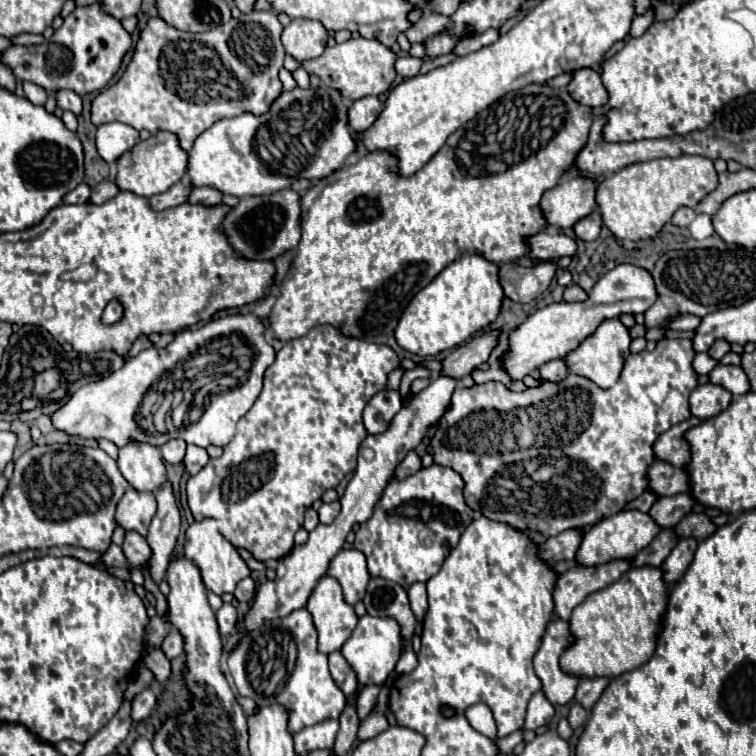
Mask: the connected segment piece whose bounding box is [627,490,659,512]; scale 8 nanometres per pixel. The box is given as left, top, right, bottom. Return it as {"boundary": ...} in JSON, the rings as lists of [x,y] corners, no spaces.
{"boundary":[[[649,490],[649,492],[643,492],[637,500],[629,502],[627,508],[639,508],[641,512],[649,512],[649,508],[651,508],[657,500],[659,500],[659,496],[657,496],[653,490]]]}

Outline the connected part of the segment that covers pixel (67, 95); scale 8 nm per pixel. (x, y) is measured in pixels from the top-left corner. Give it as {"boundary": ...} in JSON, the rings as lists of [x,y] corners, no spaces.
{"boundary":[[[59,90],[55,94],[57,98],[57,104],[63,108],[63,110],[71,110],[75,116],[81,116],[81,110],[83,110],[83,102],[81,102],[81,96],[77,96],[75,92],[71,90]]]}

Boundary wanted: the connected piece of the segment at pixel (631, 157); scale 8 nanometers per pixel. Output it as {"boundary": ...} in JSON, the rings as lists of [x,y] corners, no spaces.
{"boundary":[[[599,116],[595,118],[593,126],[591,126],[591,134],[589,134],[589,142],[587,146],[579,152],[575,168],[587,170],[591,174],[599,174],[599,176],[609,176],[629,164],[637,164],[637,162],[647,162],[647,160],[655,160],[655,158],[677,158],[683,154],[703,154],[703,148],[683,136],[673,136],[673,138],[657,138],[657,140],[633,140],[633,142],[605,142],[603,138],[603,126],[605,126],[605,118]]]}

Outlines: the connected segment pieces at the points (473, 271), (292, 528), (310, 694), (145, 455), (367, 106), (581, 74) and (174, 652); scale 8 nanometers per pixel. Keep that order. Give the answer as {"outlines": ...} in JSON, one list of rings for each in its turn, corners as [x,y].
{"outlines":[[[[479,254],[459,256],[407,304],[395,328],[397,344],[417,356],[437,356],[445,350],[461,346],[475,332],[493,324],[503,302],[497,270],[497,264]]],[[[323,324],[323,326],[315,326],[309,334],[301,336],[301,338],[295,338],[295,340],[289,340],[283,344],[283,348],[277,352],[277,358],[275,362],[267,368],[265,372],[265,382],[263,382],[263,390],[259,394],[259,398],[255,400],[253,408],[237,422],[237,434],[235,438],[223,448],[223,456],[221,458],[215,458],[215,460],[209,460],[211,462],[211,470],[209,470],[209,464],[197,474],[197,476],[191,476],[189,482],[187,482],[187,502],[189,502],[189,508],[195,516],[195,520],[203,520],[203,518],[215,518],[219,520],[219,530],[221,534],[237,548],[245,548],[249,550],[257,560],[265,562],[265,560],[279,560],[281,556],[289,554],[291,548],[293,548],[293,536],[295,532],[303,526],[303,520],[305,516],[305,510],[321,498],[321,494],[329,488],[337,488],[337,484],[349,474],[355,470],[357,466],[357,452],[359,452],[359,446],[361,442],[365,440],[367,436],[367,430],[363,426],[363,408],[365,404],[371,400],[371,396],[375,396],[377,392],[385,390],[387,388],[387,376],[389,372],[393,372],[395,368],[399,366],[399,358],[397,354],[385,346],[385,344],[373,344],[373,342],[363,342],[359,338],[351,338],[351,336],[345,336],[339,328],[333,328],[329,324]]],[[[305,608],[289,614],[287,618],[265,622],[261,628],[247,634],[227,656],[227,668],[241,696],[253,698],[257,706],[287,706],[291,710],[289,730],[293,734],[321,720],[339,718],[345,708],[345,694],[329,676],[327,656],[317,650],[313,618]]],[[[131,440],[119,450],[117,458],[123,478],[141,492],[155,492],[165,480],[165,464],[157,446]]],[[[365,96],[361,100],[357,100],[351,108],[349,108],[349,128],[353,128],[357,134],[367,132],[373,122],[377,120],[377,116],[381,114],[383,104],[379,102],[377,96]]],[[[591,68],[577,70],[573,74],[573,80],[569,82],[567,90],[577,102],[581,102],[585,106],[591,106],[591,108],[605,106],[607,100],[609,100],[609,94],[605,92],[605,86],[601,84],[599,72],[591,70]]],[[[173,628],[173,630],[169,632],[169,636],[163,640],[161,650],[165,652],[165,656],[167,656],[169,660],[173,660],[175,656],[183,654],[183,650],[185,650],[185,640],[183,640],[183,636]]]]}

